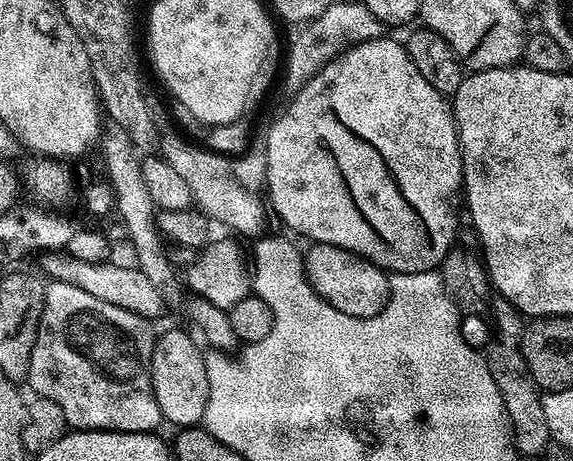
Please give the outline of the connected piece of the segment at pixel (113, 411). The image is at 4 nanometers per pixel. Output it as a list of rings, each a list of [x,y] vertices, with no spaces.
[[[49,280],[44,290],[44,310],[40,316],[38,335],[34,343],[34,351],[30,355],[30,367],[28,368],[27,384],[32,384],[33,394],[50,399],[62,407],[62,415],[66,415],[69,426],[76,431],[107,431],[110,433],[151,433],[159,430],[162,418],[158,411],[158,399],[154,399],[154,387],[152,386],[152,374],[150,365],[154,343],[157,334],[152,333],[149,318],[140,317],[134,311],[124,311],[122,307],[114,307],[114,303],[102,303],[102,299],[94,299],[94,295],[86,291],[78,291],[78,287],[70,287],[70,283]]]

